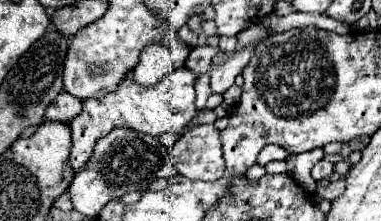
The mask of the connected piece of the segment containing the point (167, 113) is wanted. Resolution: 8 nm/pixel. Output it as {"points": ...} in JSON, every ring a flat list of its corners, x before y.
{"points":[[186,67,168,73,158,85,154,85,150,89,136,85,128,75,120,83,118,91,108,93,100,99,88,99,82,107,82,113,78,117,74,117,74,121,70,123,70,131,72,131,70,165,72,165,72,169,76,173,86,169,86,163,92,157,96,141,106,137,106,133,110,133,116,127,134,129,138,133,148,133,154,137,160,137,160,135,172,133,172,131,182,131,184,127,188,127,190,119,198,113,198,109,194,105,194,101,196,101,194,81,196,81,194,73]]}

